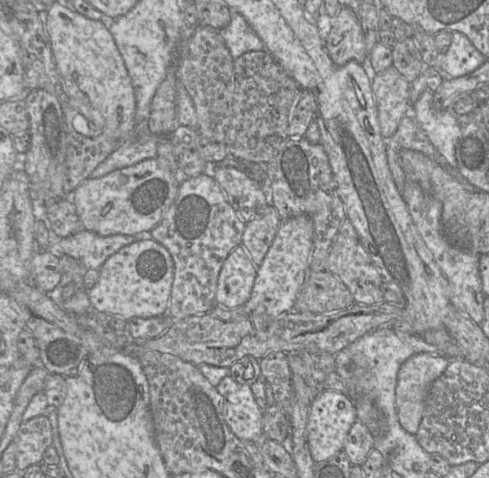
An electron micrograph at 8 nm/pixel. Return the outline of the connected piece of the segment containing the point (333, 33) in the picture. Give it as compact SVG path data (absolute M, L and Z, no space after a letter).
M347 5L341 6L333 18L325 43L336 66L343 66L350 60L363 63L370 55L366 50L358 15Z

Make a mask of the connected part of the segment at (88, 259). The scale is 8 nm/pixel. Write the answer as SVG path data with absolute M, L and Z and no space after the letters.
M81 230L69 237L60 238L60 242L50 245L46 251L57 257L68 255L76 259L84 269L100 269L103 263L120 248L151 238L149 232L141 232L134 236L115 234L100 236L88 230Z

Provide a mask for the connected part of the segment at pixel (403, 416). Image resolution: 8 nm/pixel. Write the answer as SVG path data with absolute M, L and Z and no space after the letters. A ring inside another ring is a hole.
M418 353L408 358L398 371L395 405L401 427L415 435L425 409L430 385L440 377L450 359L429 353Z

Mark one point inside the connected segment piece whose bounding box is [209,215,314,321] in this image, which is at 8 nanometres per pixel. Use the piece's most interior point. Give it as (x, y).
(280, 276)

